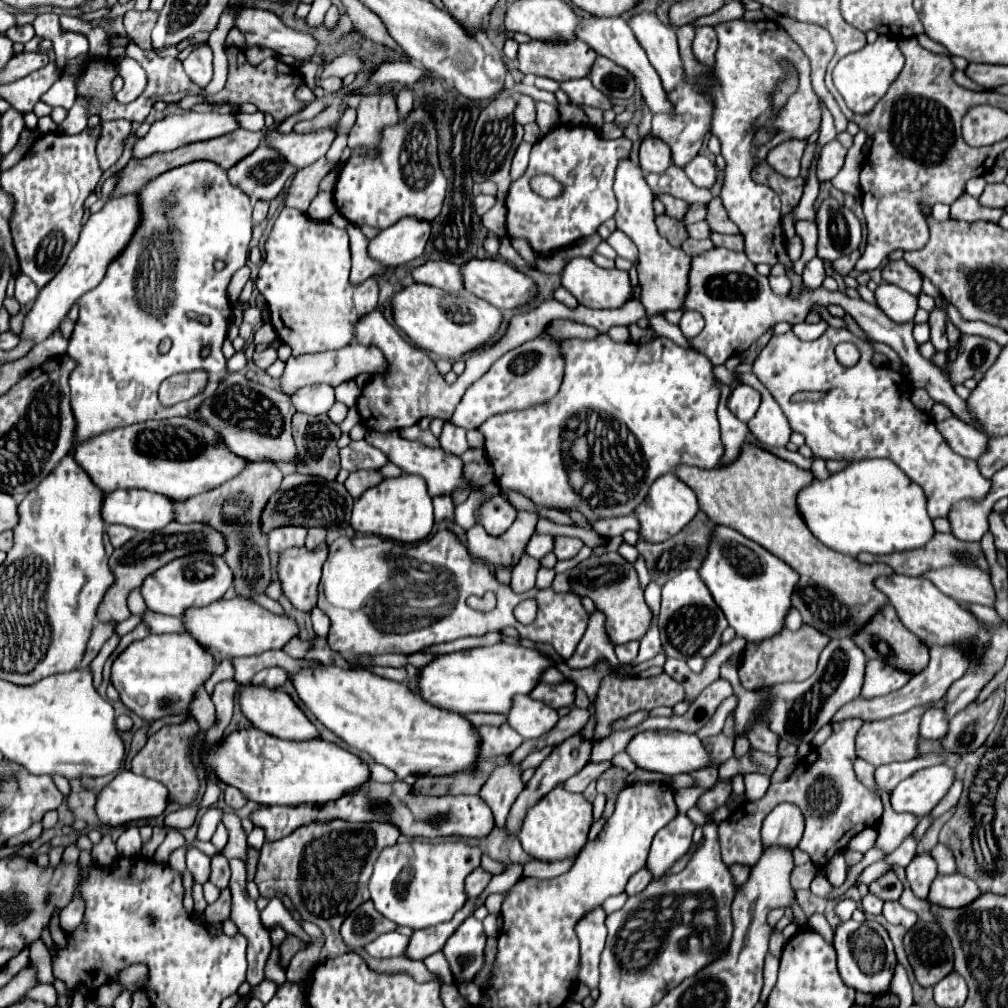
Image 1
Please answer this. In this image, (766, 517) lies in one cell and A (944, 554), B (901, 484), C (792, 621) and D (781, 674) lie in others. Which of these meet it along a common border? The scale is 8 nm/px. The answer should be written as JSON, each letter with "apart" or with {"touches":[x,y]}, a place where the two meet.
{"A":{"touches":[875,561]},"B":{"touches":[811,532]},"C":{"touches":[799,612]},"D":{"touches":[817,629]}}

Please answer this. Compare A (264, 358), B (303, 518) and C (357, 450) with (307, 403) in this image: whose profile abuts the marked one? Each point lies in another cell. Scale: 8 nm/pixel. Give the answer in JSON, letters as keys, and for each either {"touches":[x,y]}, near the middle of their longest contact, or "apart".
{"A":"apart","B":"apart","C":"apart"}

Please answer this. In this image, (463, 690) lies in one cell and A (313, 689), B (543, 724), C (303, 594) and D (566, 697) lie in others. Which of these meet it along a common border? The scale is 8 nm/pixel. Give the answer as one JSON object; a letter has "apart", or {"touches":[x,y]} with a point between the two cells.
{"A":{"touches":[437,706]},"B":{"touches":[514,698]},"C":"apart","D":{"touches":[535,686]}}

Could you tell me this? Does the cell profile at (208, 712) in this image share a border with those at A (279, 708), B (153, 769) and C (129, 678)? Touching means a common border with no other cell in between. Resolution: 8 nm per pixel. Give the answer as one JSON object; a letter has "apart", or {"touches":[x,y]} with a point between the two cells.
{"A":"apart","B":{"touches":[195,721]},"C":{"touches":[194,697]}}

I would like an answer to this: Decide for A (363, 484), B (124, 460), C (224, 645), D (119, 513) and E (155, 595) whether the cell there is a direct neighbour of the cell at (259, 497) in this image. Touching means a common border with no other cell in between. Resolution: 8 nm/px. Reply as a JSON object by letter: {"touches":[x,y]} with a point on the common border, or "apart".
{"A":"apart","B":{"touches":[214,487]},"C":{"touches":[241,596]},"D":{"touches":[172,511]},"E":{"touches":[231,571]}}

